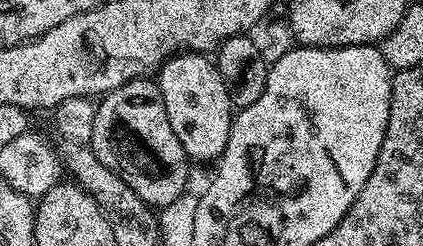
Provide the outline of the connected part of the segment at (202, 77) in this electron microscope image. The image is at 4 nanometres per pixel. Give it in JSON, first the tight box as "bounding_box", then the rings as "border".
{"bounding_box":[157,52,233,161],"border":[[[184,52],[163,61],[157,72],[159,93],[163,95],[165,110],[169,114],[169,126],[177,134],[177,142],[183,147],[188,161],[218,161],[225,150],[231,133],[233,105],[229,85],[218,67],[211,64],[206,55]]]}

